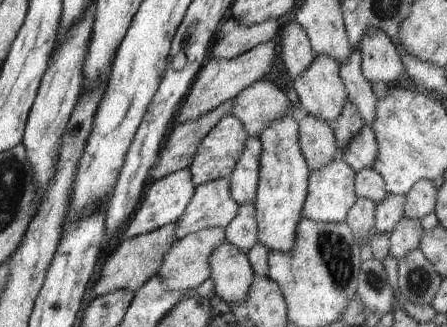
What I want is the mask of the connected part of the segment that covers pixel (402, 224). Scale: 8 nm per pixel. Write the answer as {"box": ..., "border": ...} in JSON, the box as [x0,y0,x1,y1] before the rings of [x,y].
{"box":[388,216,424,260],"border":[[[404,216],[388,235],[390,255],[399,260],[419,248],[424,228],[419,219]]]}

